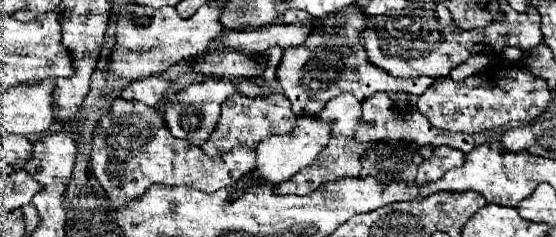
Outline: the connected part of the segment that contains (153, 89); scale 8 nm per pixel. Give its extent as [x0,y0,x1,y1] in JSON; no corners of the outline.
[123,76,171,106]

